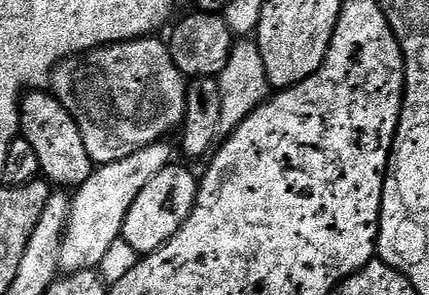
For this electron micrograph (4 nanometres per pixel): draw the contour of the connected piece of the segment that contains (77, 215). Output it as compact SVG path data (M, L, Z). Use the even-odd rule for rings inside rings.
M161 142L138 150L138 154L130 154L130 158L101 164L93 170L90 178L75 189L71 199L72 213L60 247L59 271L69 274L99 269L106 250L110 250L110 242L121 239L124 219L130 206L134 206L134 198L142 194L142 186L146 186L146 182L150 182L150 178L154 178L158 170L173 163L173 160L171 146L168 142Z

